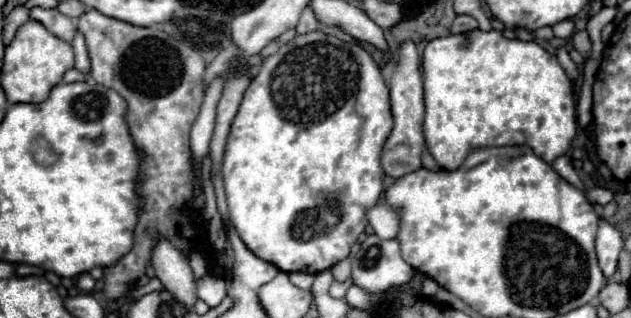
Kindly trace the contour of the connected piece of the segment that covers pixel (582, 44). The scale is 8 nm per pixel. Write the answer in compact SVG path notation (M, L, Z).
M578 31L572 35L572 43L574 43L574 49L580 51L586 59L590 59L590 53L592 53L592 41L588 37L586 31Z

